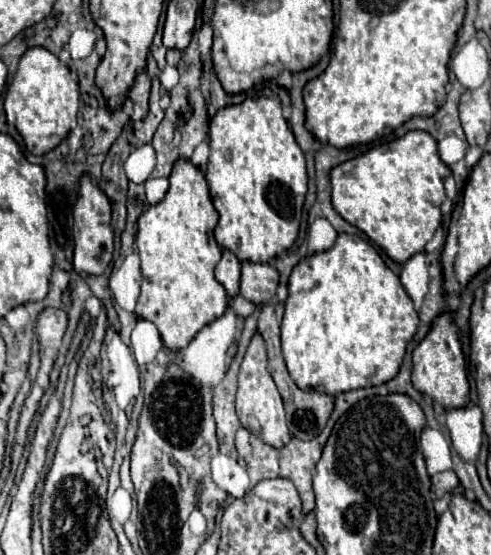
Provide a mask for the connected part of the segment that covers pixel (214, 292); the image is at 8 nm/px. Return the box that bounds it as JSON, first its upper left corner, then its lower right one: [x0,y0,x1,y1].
[135,160,227,350]

